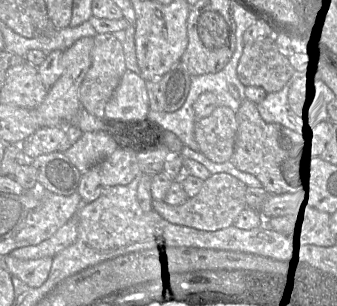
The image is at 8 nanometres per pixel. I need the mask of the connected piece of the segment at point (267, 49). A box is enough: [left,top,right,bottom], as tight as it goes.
[237,37,292,93]

